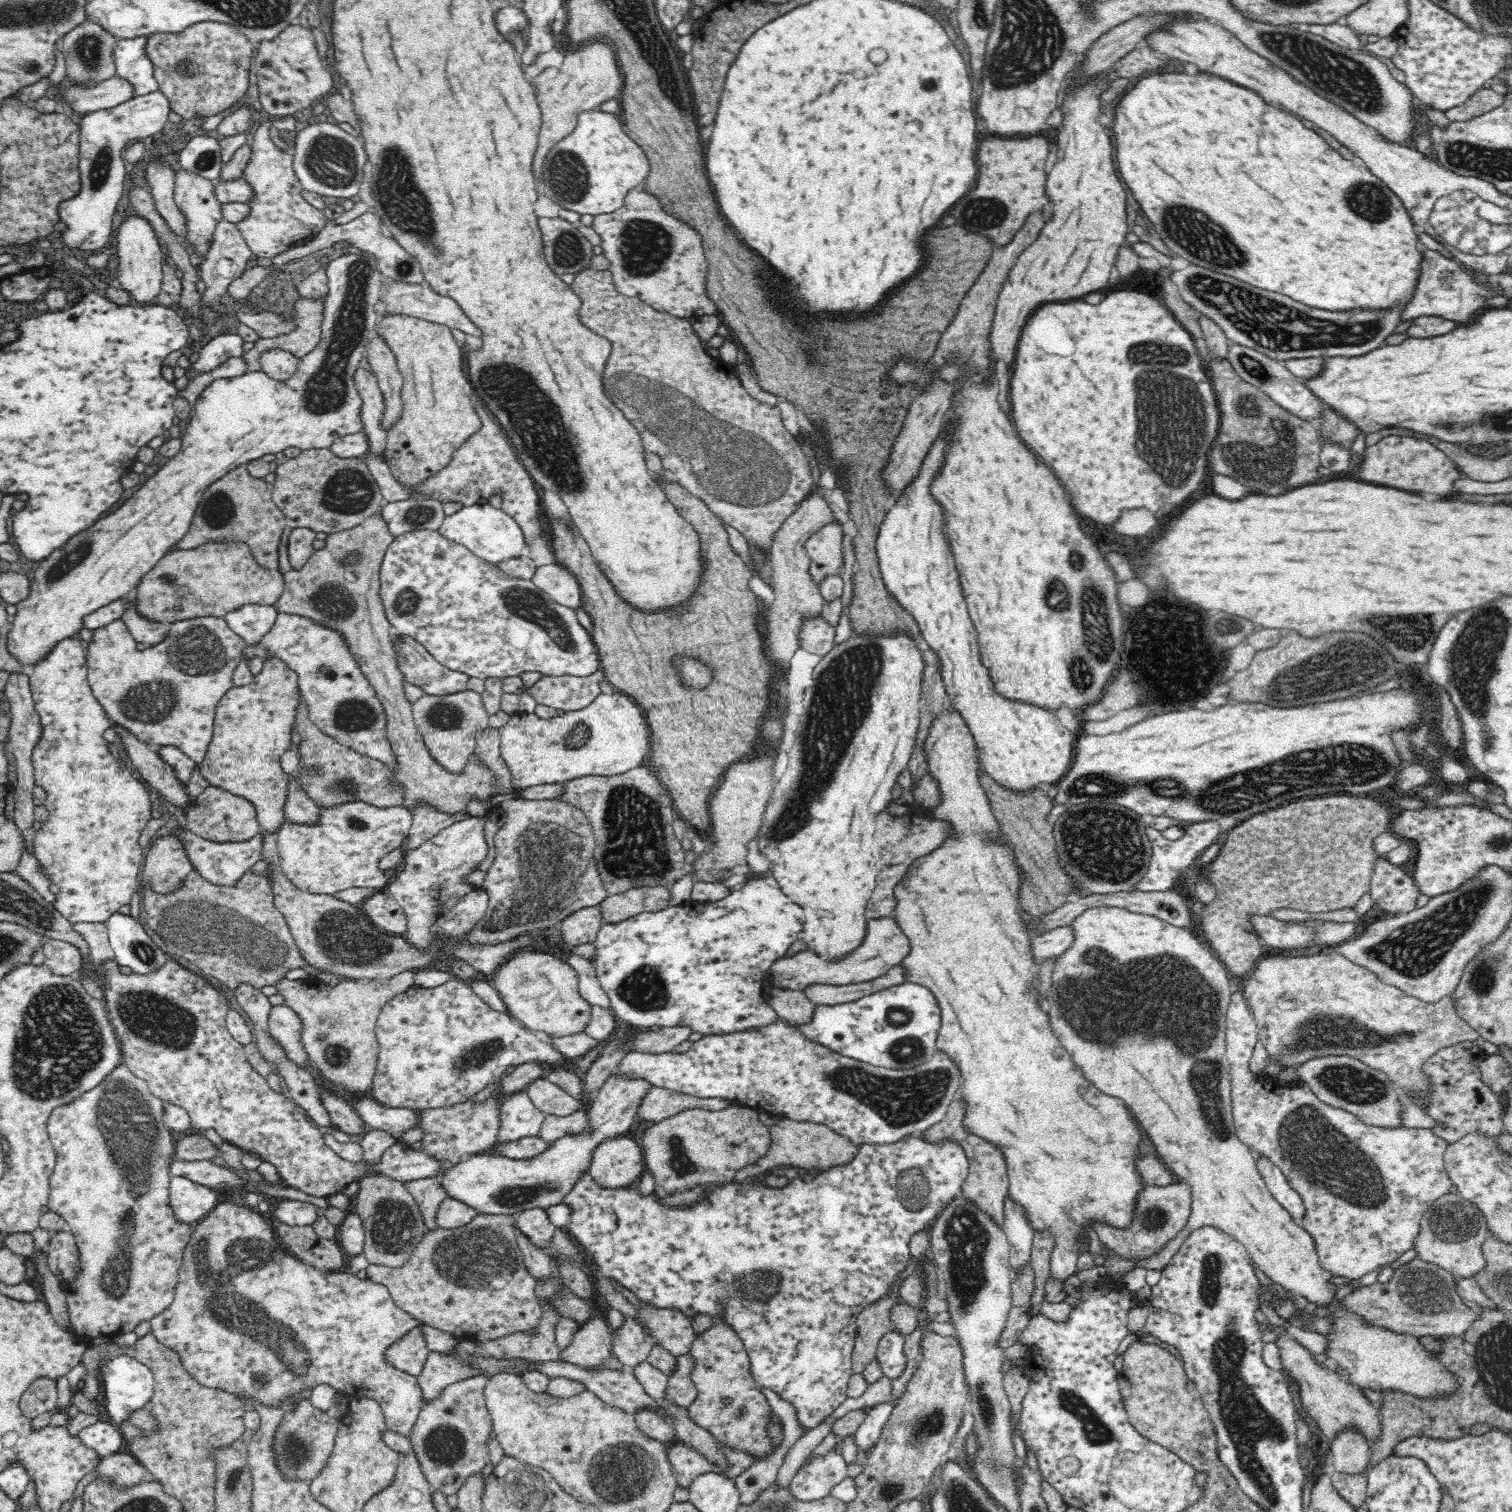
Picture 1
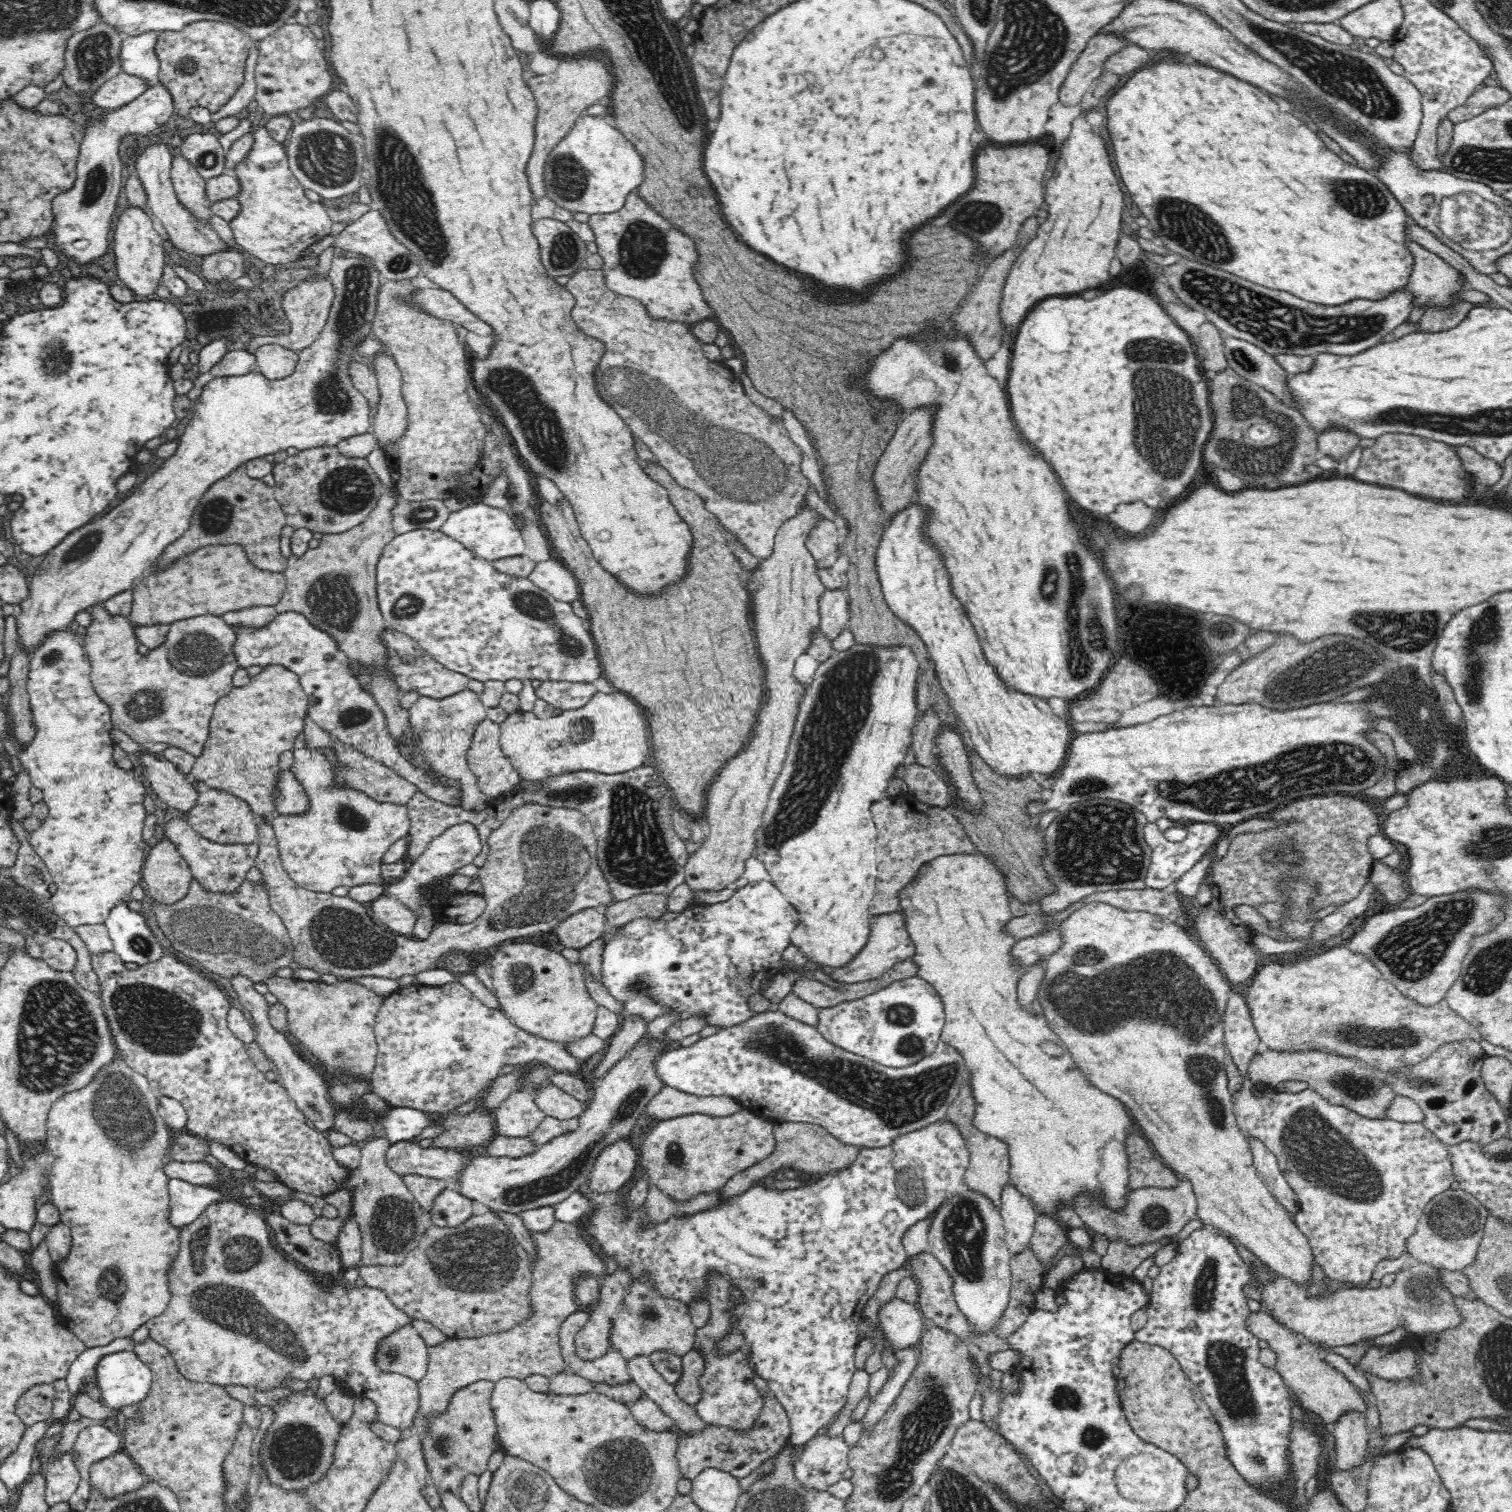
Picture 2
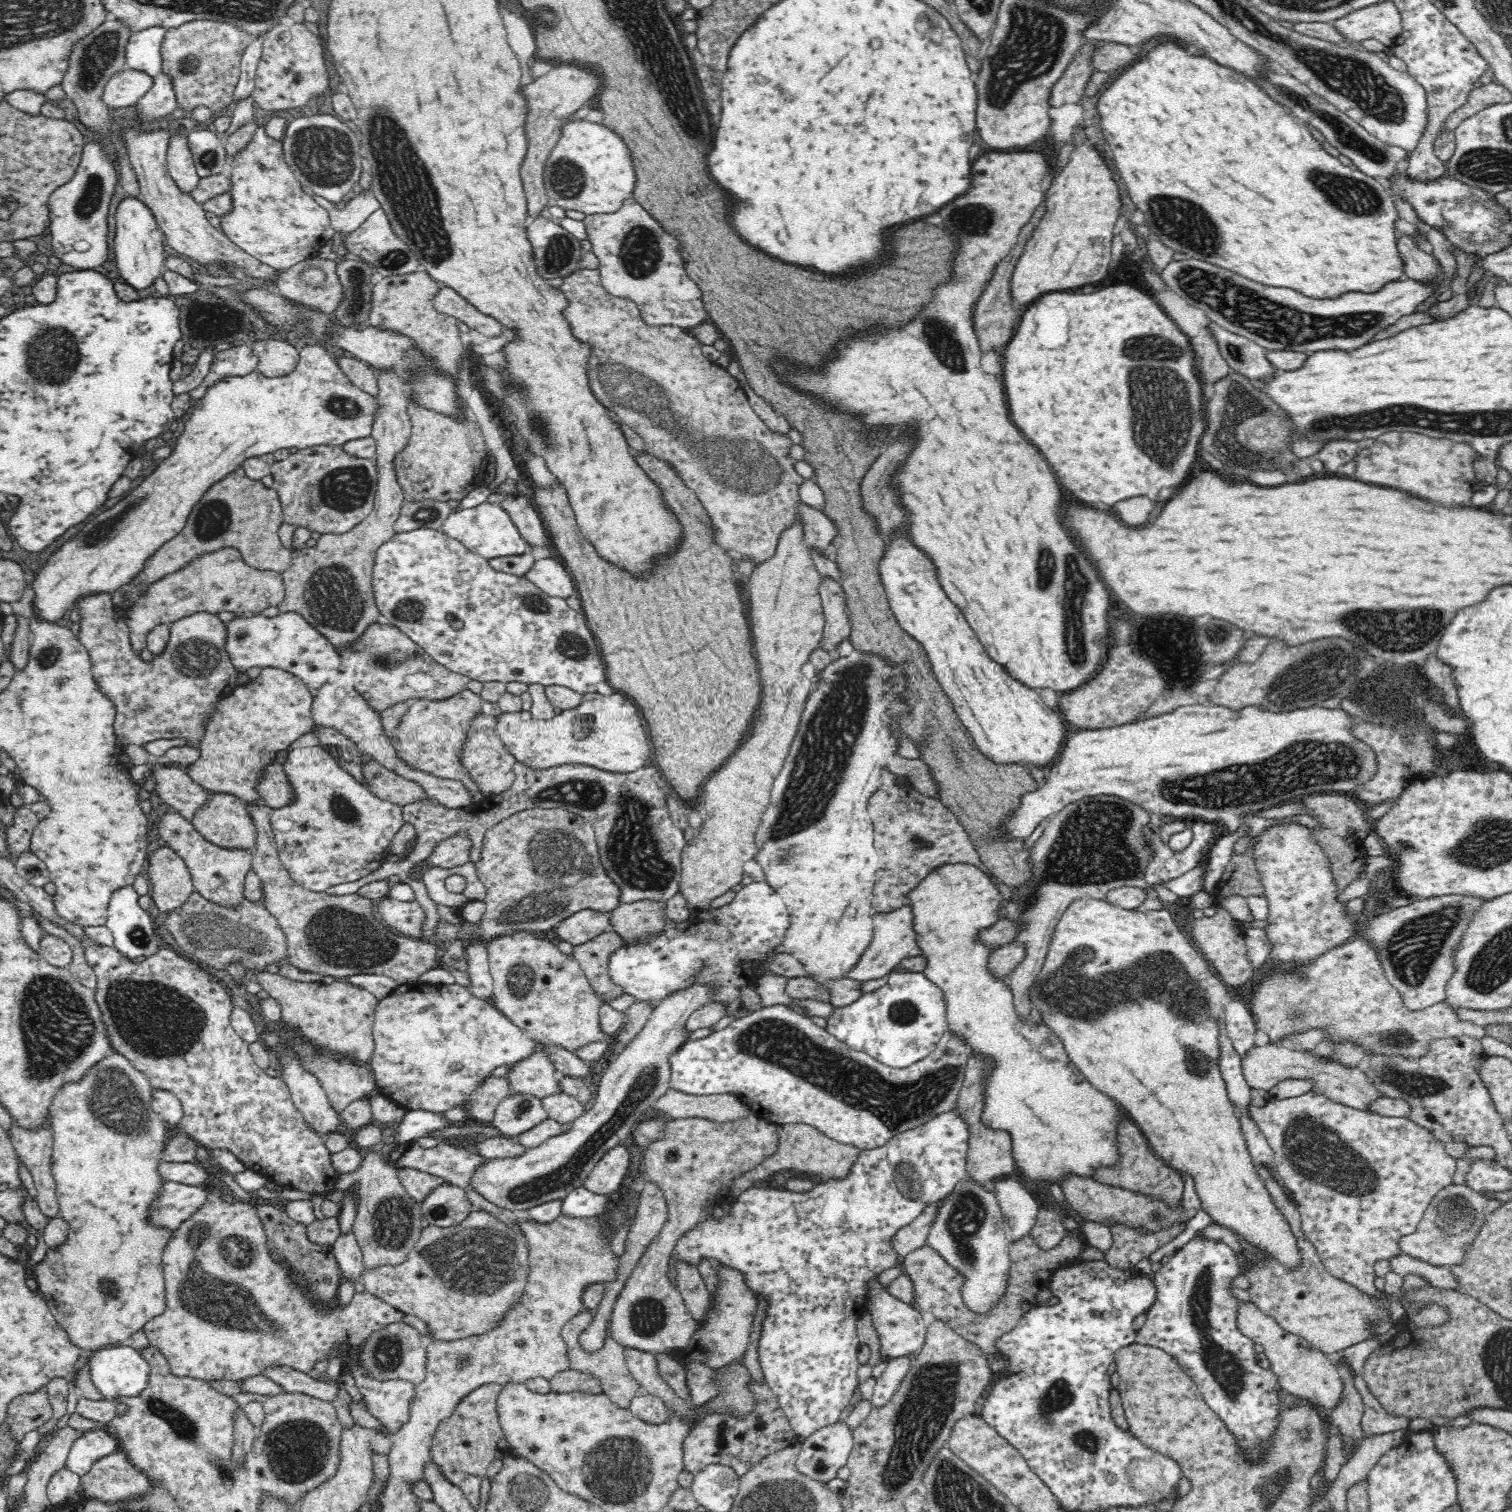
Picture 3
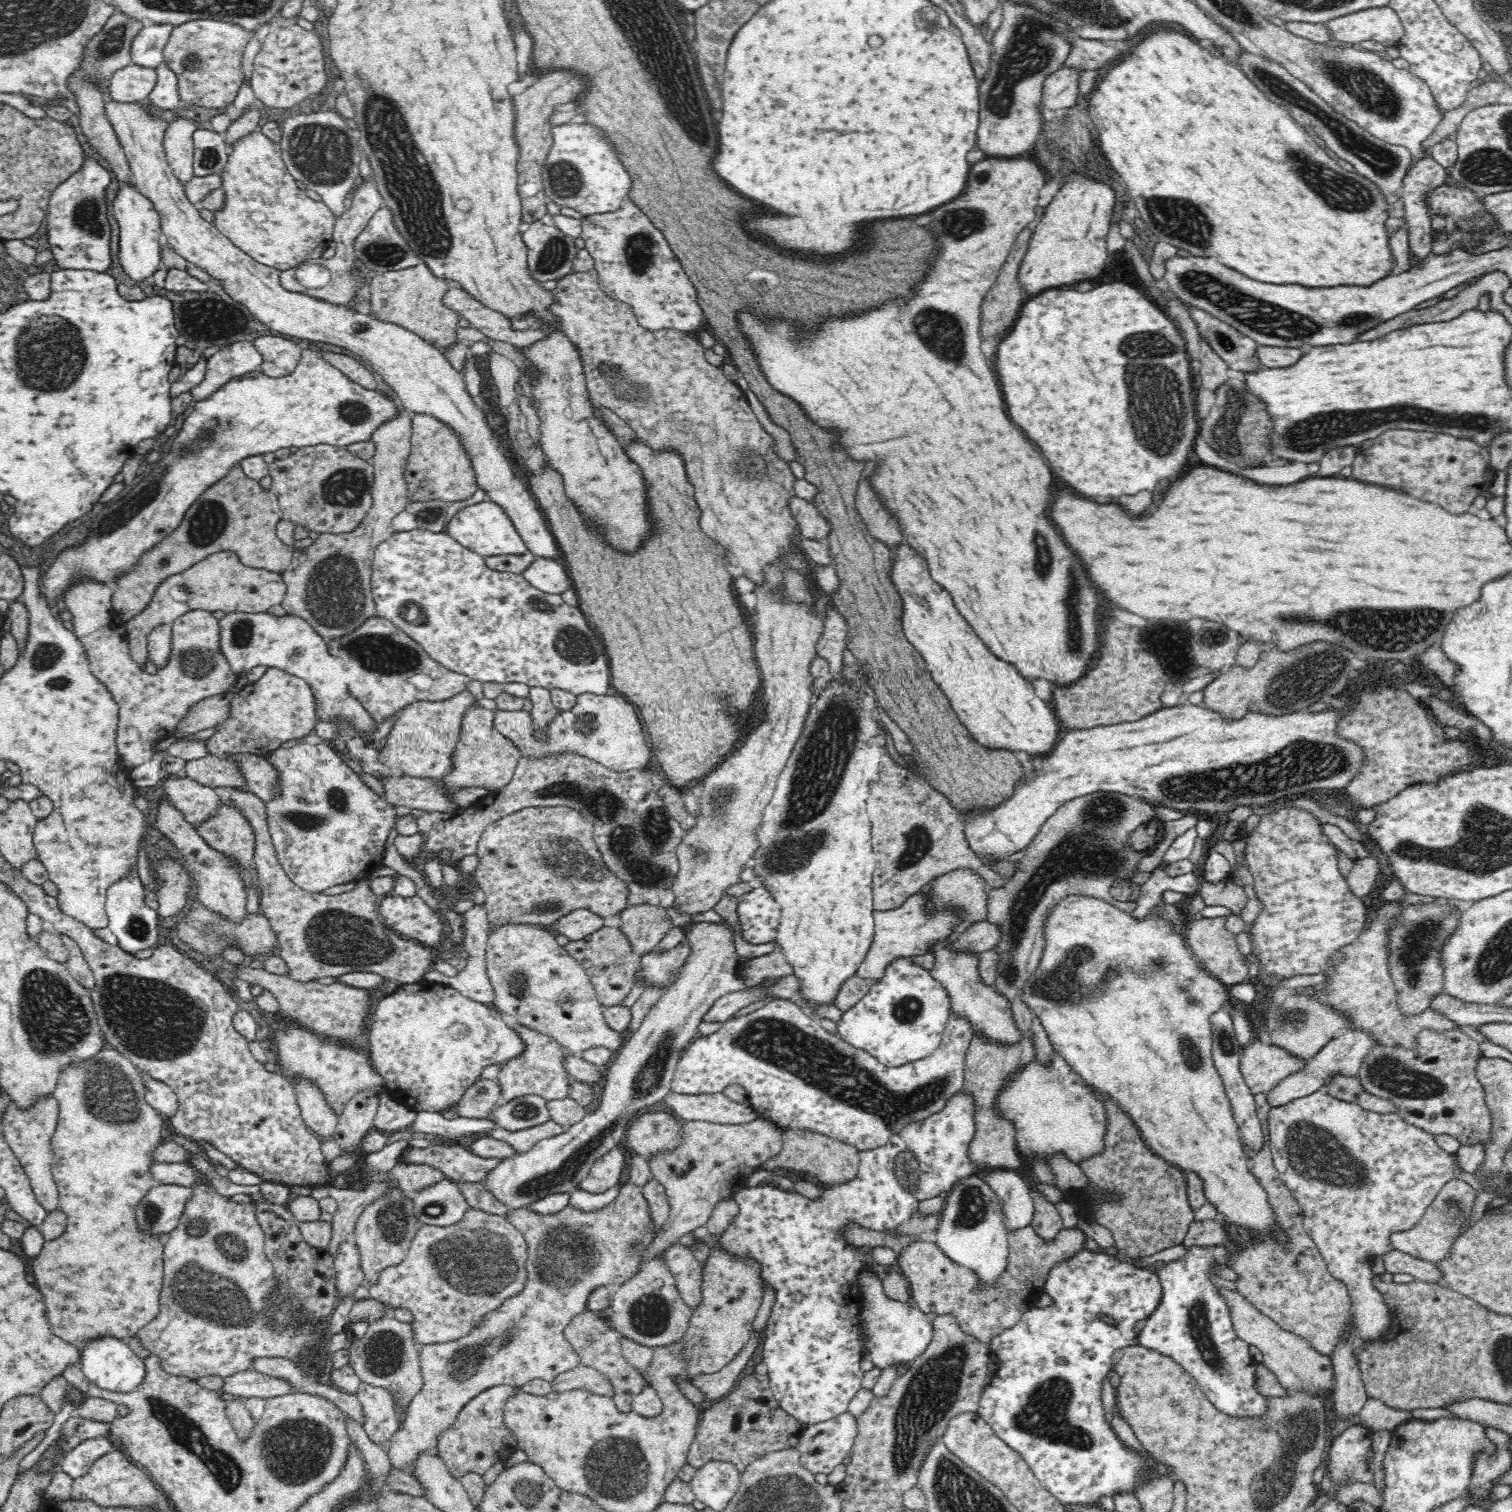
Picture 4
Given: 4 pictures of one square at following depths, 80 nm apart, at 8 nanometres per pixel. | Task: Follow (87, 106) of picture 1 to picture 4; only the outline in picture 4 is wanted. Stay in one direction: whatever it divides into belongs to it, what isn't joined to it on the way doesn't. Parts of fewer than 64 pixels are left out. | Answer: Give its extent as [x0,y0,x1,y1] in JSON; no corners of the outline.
[109,64,157,102]

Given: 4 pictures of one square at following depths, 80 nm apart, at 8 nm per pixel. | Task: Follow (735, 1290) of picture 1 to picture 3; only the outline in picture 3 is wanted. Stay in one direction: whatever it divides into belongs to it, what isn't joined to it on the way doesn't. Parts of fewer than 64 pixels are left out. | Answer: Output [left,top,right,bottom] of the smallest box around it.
[674,1107,971,1443]

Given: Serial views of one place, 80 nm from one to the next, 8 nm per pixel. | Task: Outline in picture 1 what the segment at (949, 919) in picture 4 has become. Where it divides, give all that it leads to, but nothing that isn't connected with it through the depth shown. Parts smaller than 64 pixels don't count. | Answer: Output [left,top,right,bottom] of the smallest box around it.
[770,918,910,990]

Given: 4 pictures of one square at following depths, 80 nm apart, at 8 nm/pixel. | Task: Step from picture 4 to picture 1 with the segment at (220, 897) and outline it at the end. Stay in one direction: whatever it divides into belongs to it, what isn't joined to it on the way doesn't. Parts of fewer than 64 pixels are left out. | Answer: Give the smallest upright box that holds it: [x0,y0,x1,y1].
[170,821,262,886]

